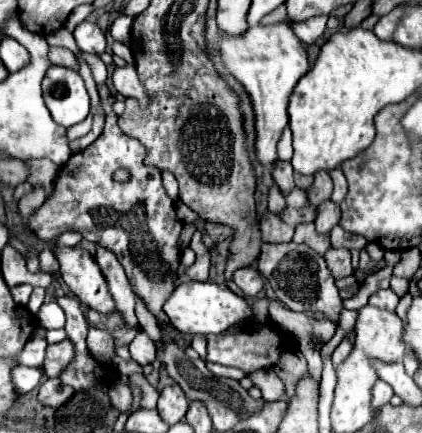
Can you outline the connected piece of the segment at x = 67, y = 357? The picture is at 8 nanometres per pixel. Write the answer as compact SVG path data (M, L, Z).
M63 340L59 344L51 344L47 346L47 356L43 362L43 374L47 378L55 378L61 374L61 370L71 362L71 356L75 354L73 350L73 342L71 340Z

